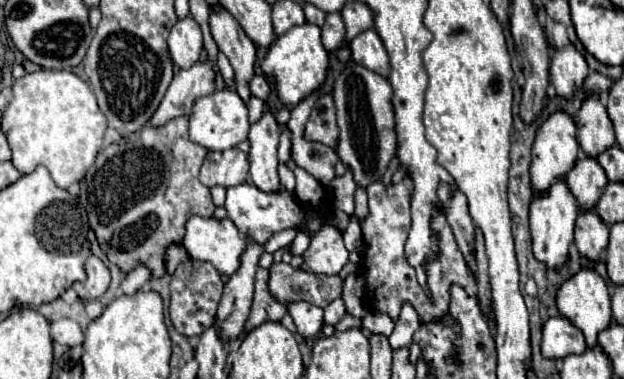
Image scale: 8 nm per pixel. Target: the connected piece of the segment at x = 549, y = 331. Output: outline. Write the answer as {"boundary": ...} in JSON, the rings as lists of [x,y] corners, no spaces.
{"boundary":[[[551,317],[543,325],[543,341],[541,353],[549,359],[559,359],[577,351],[585,351],[587,343],[581,333],[569,319],[565,317]]]}

